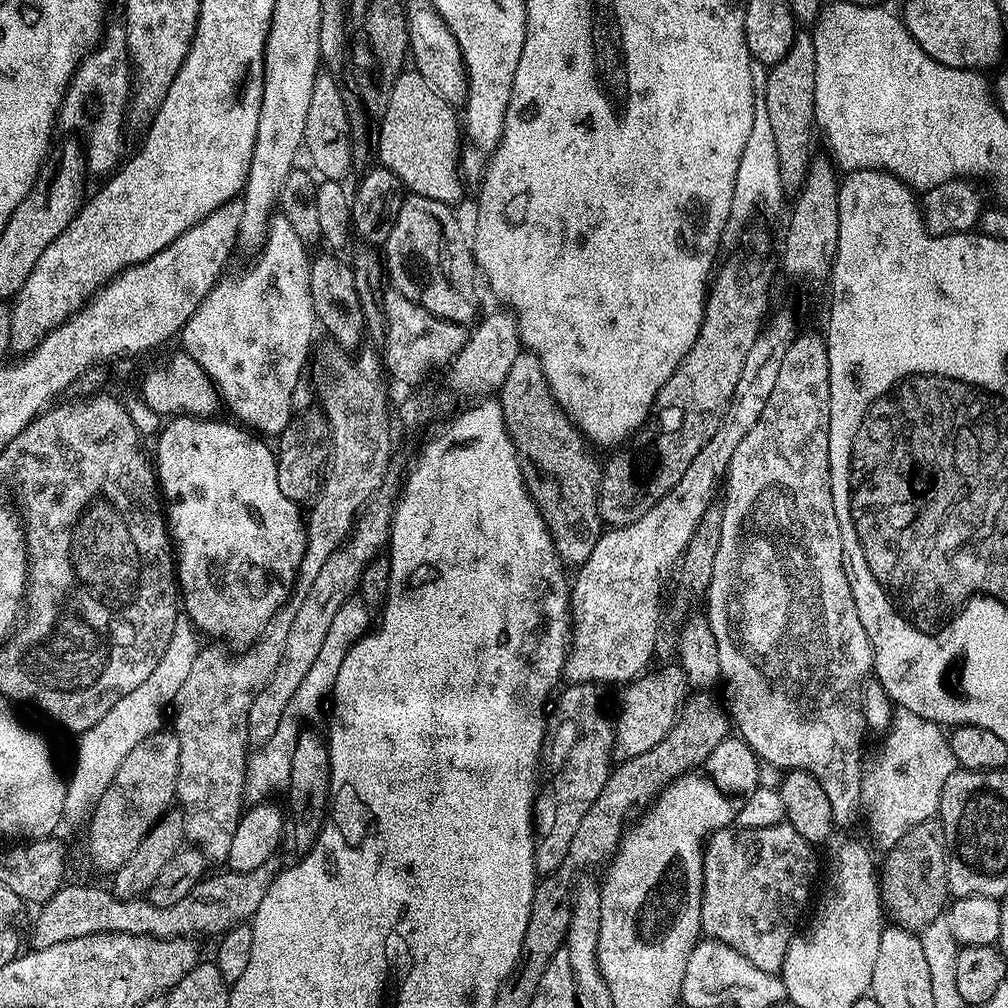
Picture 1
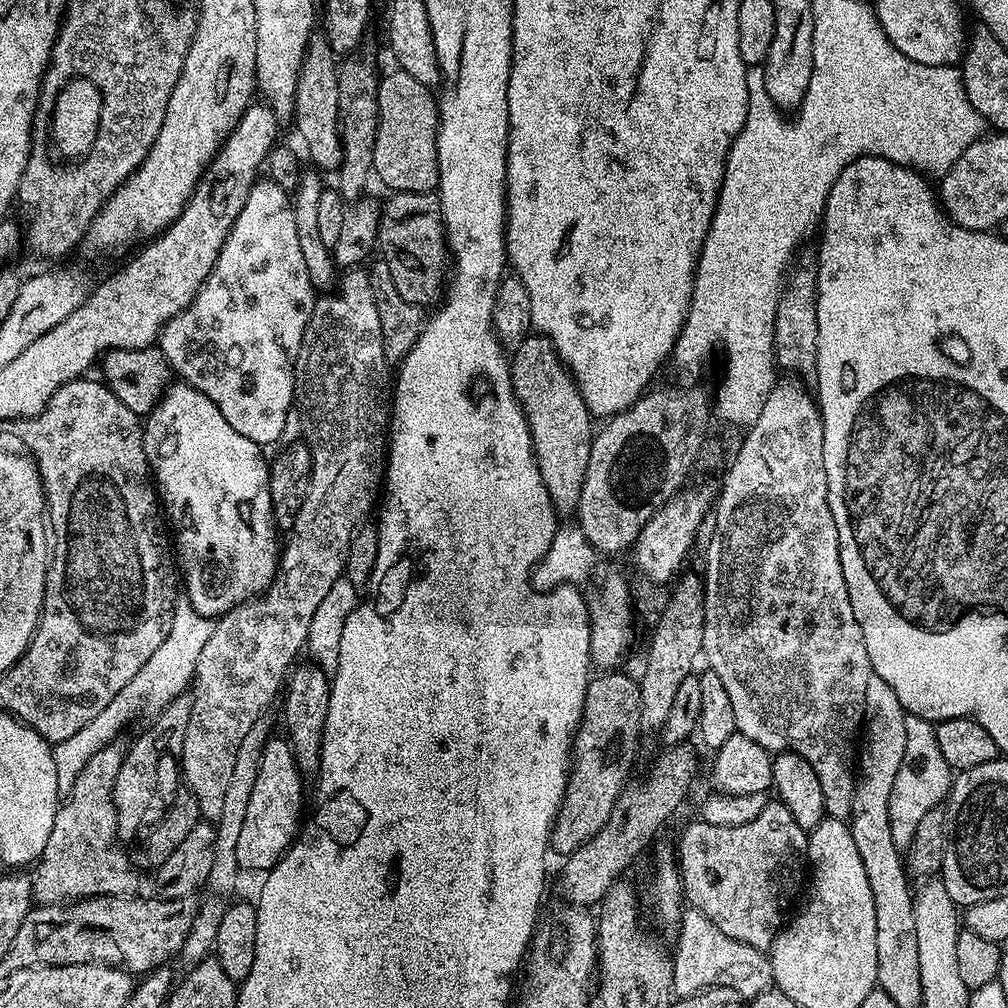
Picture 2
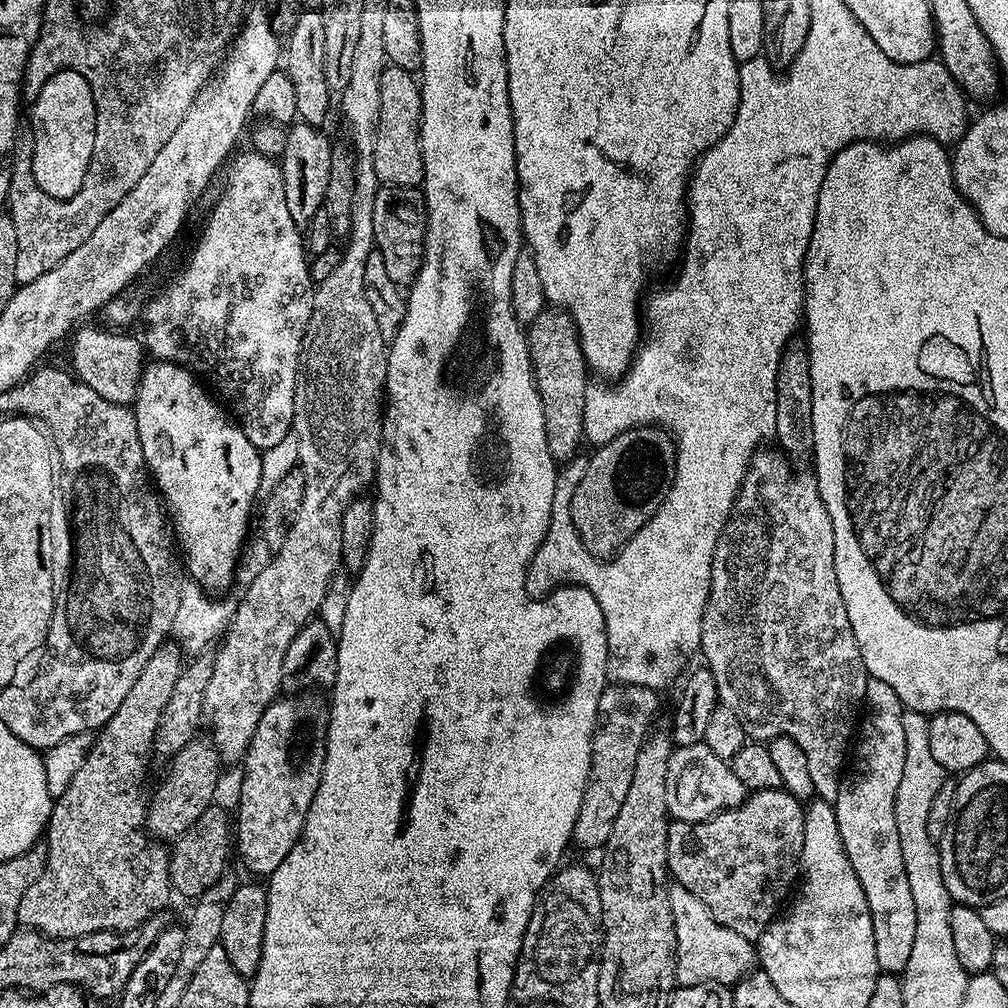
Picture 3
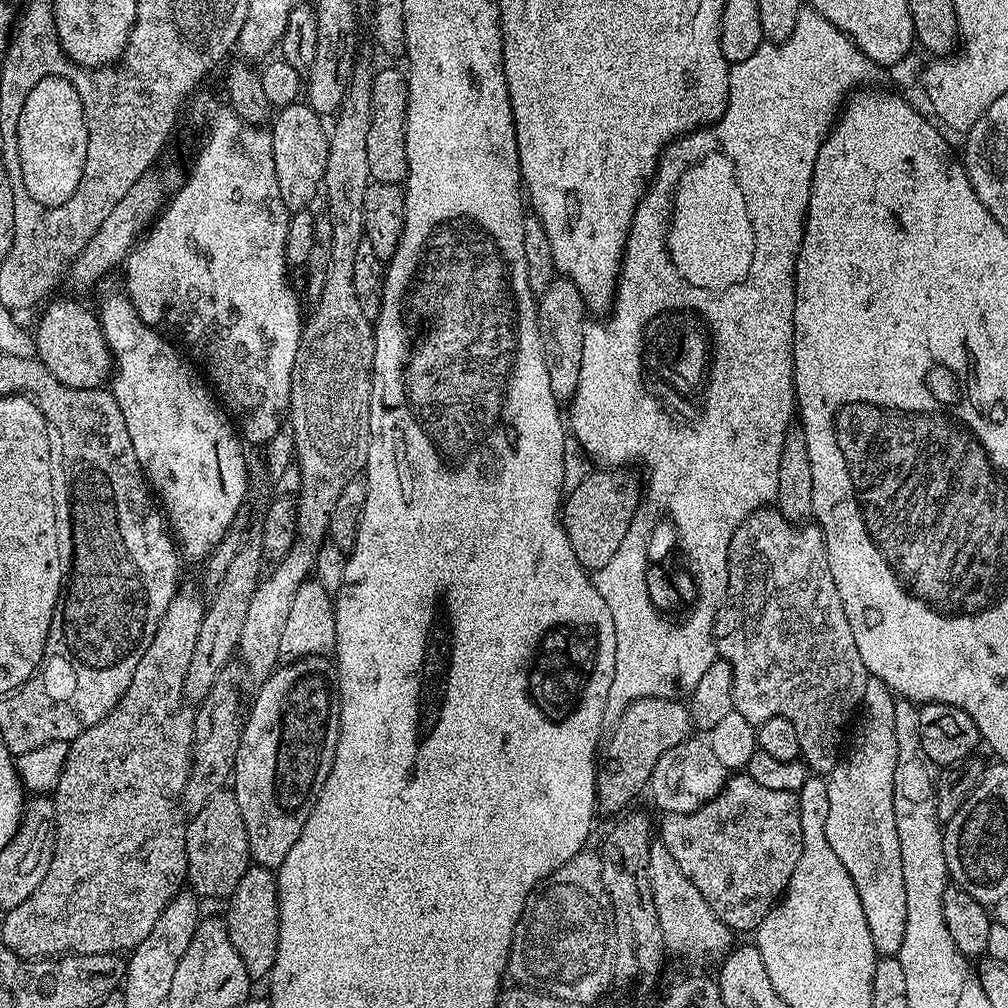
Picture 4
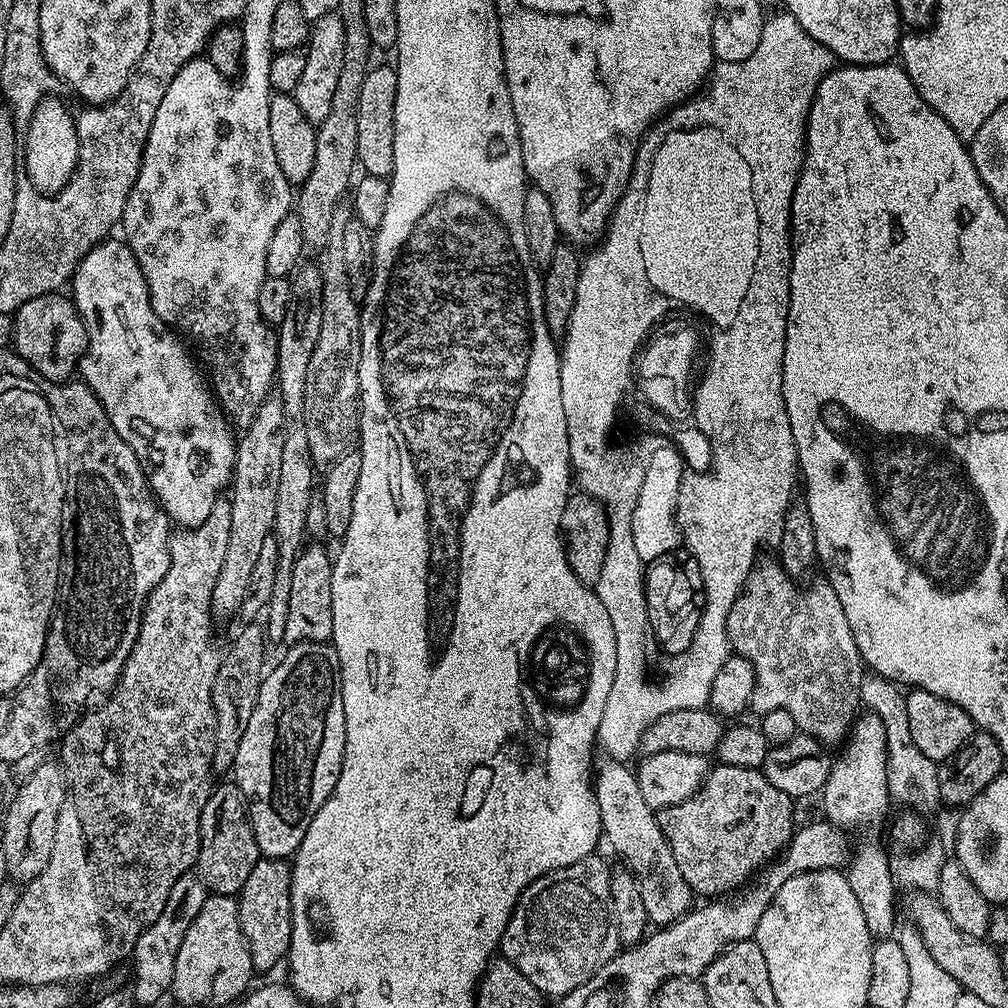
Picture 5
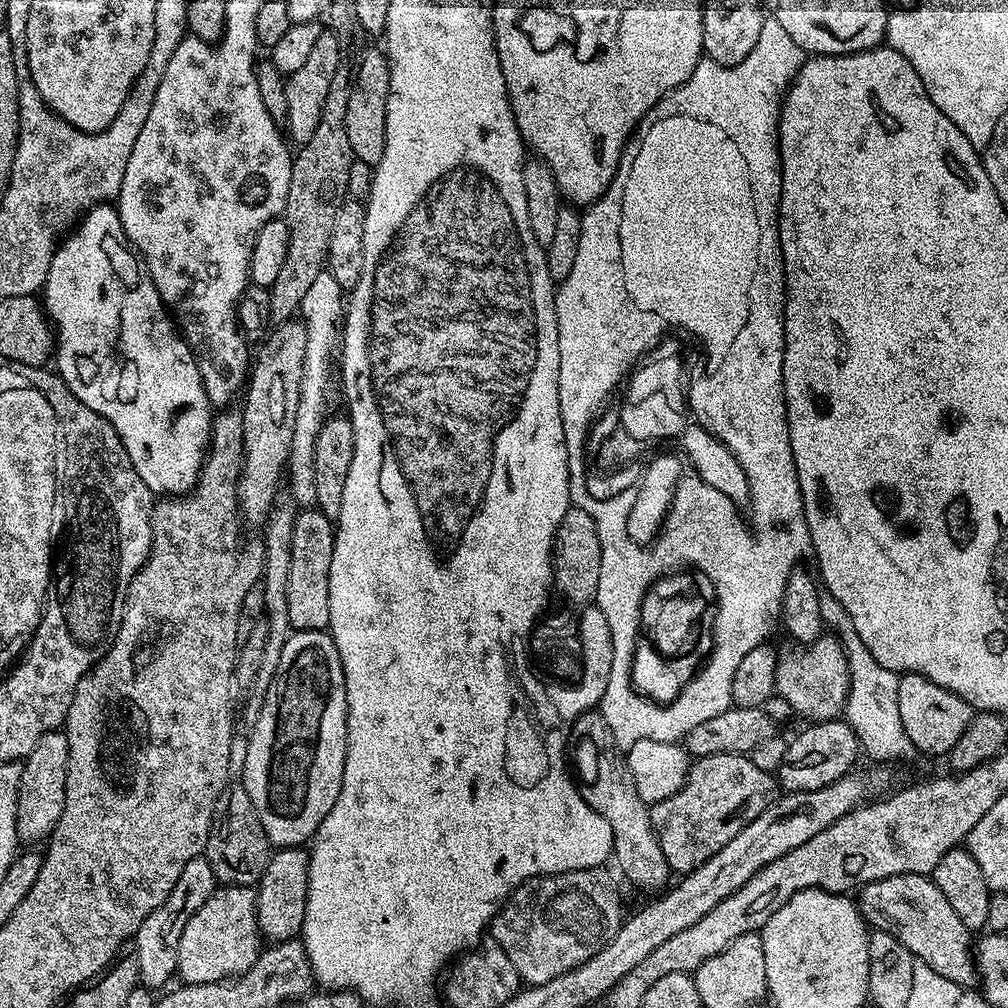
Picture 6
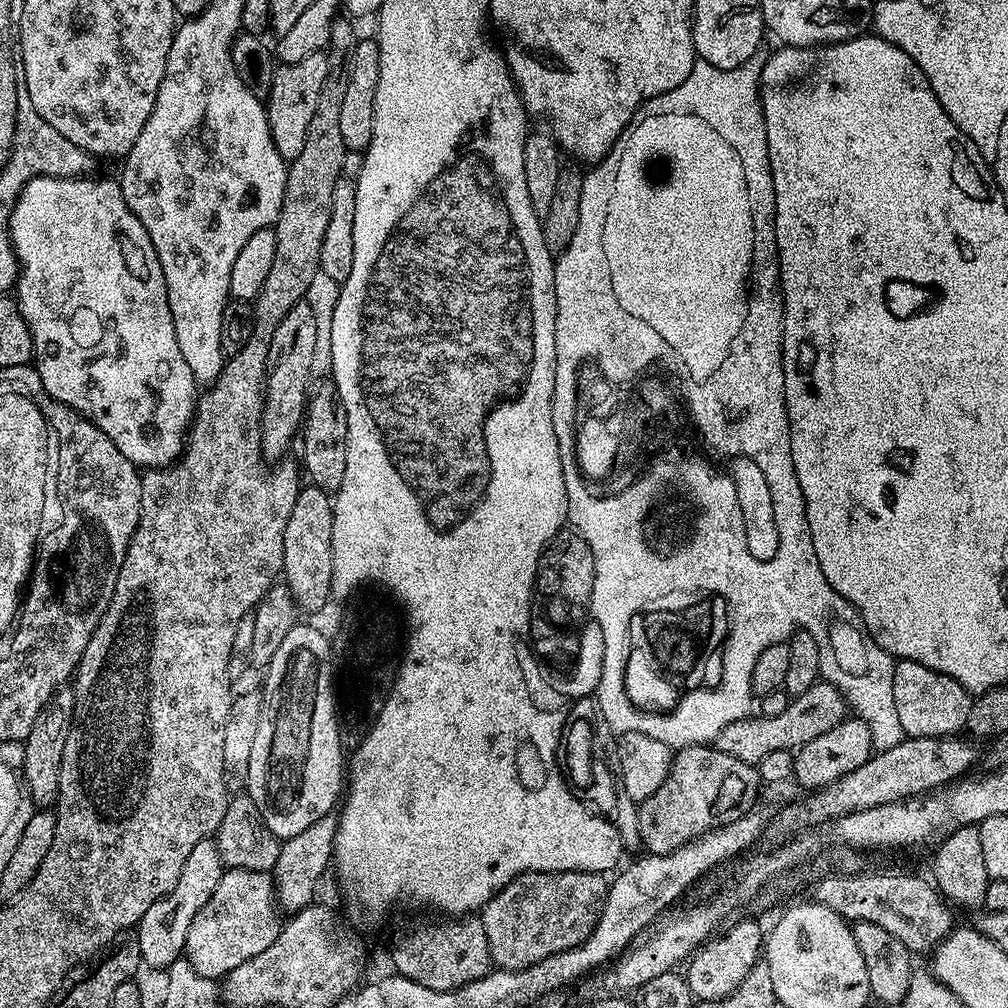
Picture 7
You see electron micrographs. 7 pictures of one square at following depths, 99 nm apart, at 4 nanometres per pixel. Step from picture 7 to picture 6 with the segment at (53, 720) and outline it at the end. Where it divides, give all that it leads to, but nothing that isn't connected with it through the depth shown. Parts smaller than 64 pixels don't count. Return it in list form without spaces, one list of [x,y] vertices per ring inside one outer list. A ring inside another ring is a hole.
[[[64,730],[47,732],[38,738],[34,750],[25,756],[20,770],[20,789],[18,790],[18,806],[16,807],[16,838],[21,845],[36,846],[36,843],[47,841],[52,831],[62,818],[62,810],[66,806],[66,774],[68,773],[68,733]]]

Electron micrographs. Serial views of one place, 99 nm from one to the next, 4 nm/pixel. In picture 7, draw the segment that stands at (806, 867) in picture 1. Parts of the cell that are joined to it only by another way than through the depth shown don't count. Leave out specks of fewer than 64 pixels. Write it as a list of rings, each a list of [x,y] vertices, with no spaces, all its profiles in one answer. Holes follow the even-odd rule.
[[[695,744],[679,749],[673,755],[666,782],[638,805],[638,830],[643,851],[653,856],[670,854],[686,842],[742,818],[757,807],[756,795],[760,788],[762,781],[753,765],[730,758],[730,754],[722,754],[722,750],[714,746]]]

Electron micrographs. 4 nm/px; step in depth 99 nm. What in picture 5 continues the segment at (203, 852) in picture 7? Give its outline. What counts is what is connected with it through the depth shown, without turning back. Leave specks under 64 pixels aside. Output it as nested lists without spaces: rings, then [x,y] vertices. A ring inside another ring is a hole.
[[[195,871],[182,874],[182,878],[178,878],[178,882],[170,886],[170,894],[166,898],[162,914],[158,914],[156,921],[140,935],[135,948],[132,949],[130,991],[137,1005],[156,1004],[164,995],[167,997],[171,993],[178,946],[182,946],[182,938],[186,930],[190,930],[190,922],[198,918],[198,910],[202,910],[202,902],[206,902],[209,895],[208,889],[204,887]]]

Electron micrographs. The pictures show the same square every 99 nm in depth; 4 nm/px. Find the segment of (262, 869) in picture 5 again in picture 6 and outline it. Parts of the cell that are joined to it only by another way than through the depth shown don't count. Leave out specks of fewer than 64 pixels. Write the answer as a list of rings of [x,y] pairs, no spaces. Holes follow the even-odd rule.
[[[303,847],[276,848],[266,862],[266,870],[255,885],[256,921],[261,937],[268,942],[295,940],[303,933],[308,889],[308,852]]]

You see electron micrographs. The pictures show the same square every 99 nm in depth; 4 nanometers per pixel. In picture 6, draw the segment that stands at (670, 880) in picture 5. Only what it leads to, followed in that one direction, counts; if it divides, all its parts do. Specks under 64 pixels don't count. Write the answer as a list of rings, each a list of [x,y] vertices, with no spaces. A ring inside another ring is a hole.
[[[599,710],[584,712],[572,723],[570,736],[574,748],[576,744],[576,753],[573,756],[571,753],[570,760],[574,765],[580,797],[598,814],[602,814],[606,822],[610,822],[612,855],[614,864],[620,867],[619,875],[624,875],[636,888],[663,889],[670,877],[666,854],[662,854],[662,846],[658,846],[658,838],[652,829],[649,805],[644,804],[642,798],[638,798],[638,790],[634,790],[634,778],[630,778],[628,761],[617,748],[614,734],[610,734],[610,726],[606,726],[606,718],[602,718]]]

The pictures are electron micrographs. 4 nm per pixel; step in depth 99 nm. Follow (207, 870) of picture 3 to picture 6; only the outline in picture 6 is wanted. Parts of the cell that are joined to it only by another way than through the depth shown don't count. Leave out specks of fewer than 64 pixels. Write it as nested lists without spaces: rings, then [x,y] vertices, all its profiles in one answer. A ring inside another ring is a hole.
[[[229,783],[216,803],[212,815],[212,829],[208,835],[206,855],[221,885],[247,884],[255,885],[266,870],[270,855],[270,845],[262,830],[262,822],[250,802],[250,794],[239,783]]]

